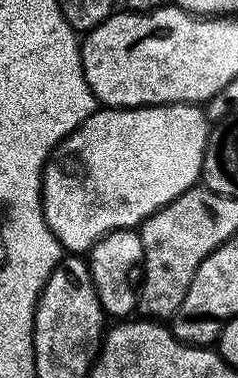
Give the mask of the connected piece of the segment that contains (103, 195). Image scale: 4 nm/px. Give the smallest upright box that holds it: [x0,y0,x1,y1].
[43,102,210,255]

